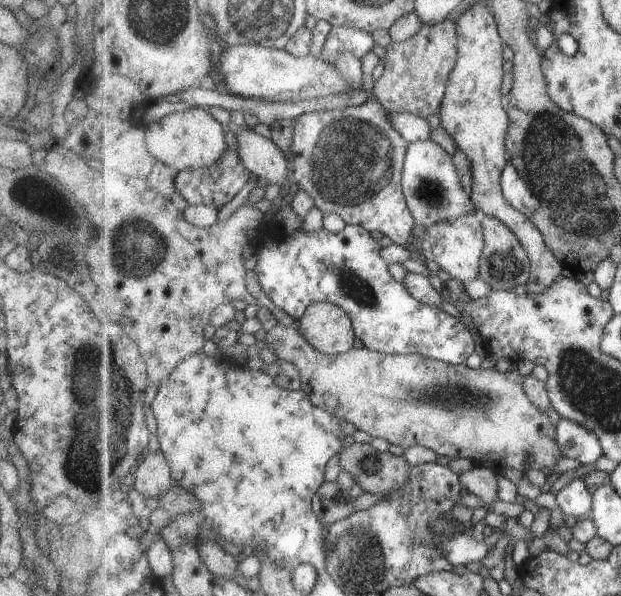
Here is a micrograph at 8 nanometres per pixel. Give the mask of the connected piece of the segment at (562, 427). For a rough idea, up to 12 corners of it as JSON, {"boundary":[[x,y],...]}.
{"boundary":[[561,418],[562,456],[590,465],[605,456],[600,439]]}

